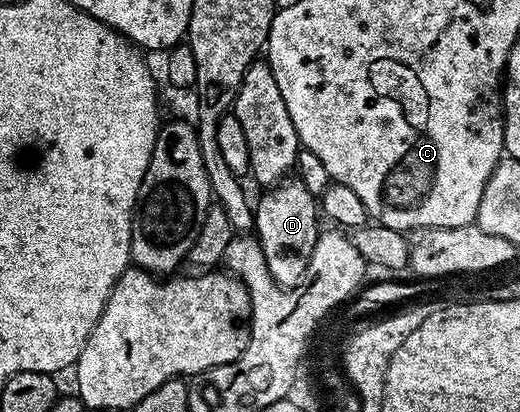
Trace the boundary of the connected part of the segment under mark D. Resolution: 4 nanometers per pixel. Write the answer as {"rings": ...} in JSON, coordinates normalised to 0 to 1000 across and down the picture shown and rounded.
{"rings":[[[552,425],[531,449],[519,451],[492,485],[487,498],[490,522],[490,544],[487,549],[488,573],[498,580],[498,597],[510,619],[510,638],[517,648],[517,667],[535,692],[546,697],[565,697],[583,680],[590,641],[602,614],[602,600],[610,590],[617,563],[617,507],[610,495],[608,471],[594,464],[594,454],[587,454],[587,444],[575,439],[573,427]]]}

